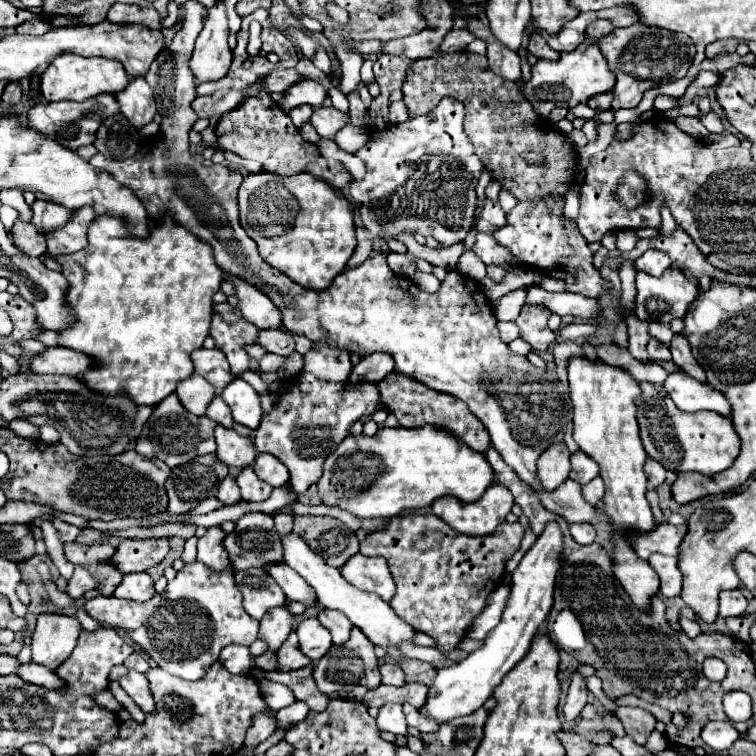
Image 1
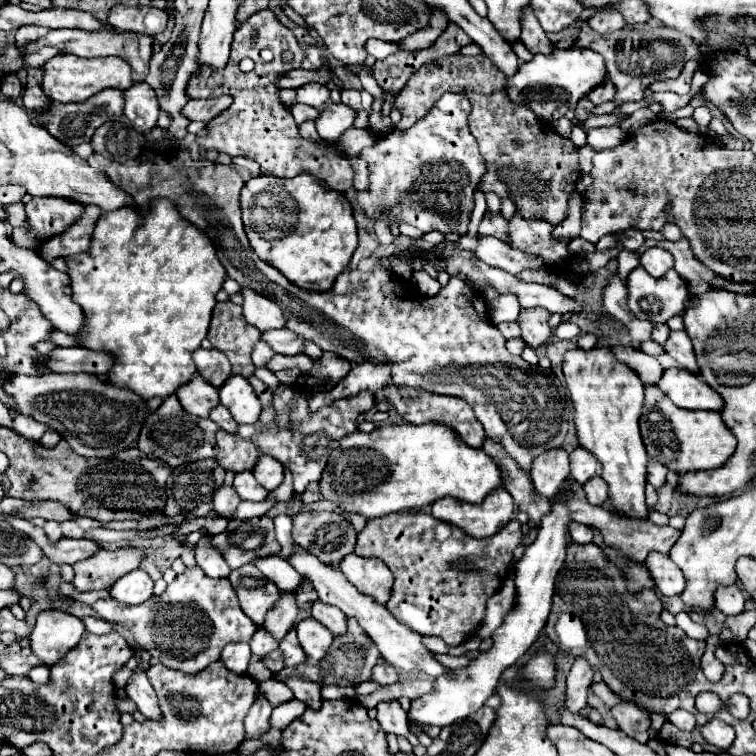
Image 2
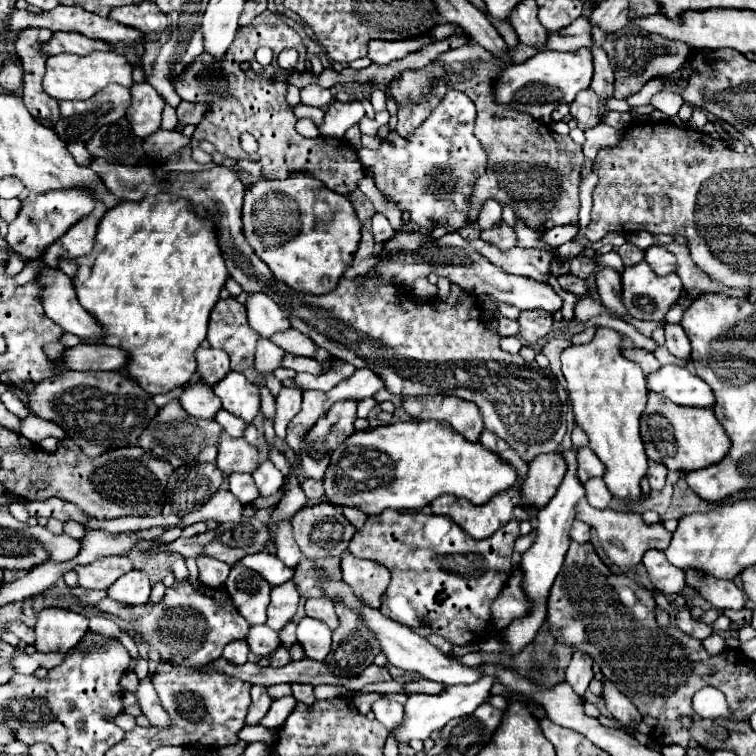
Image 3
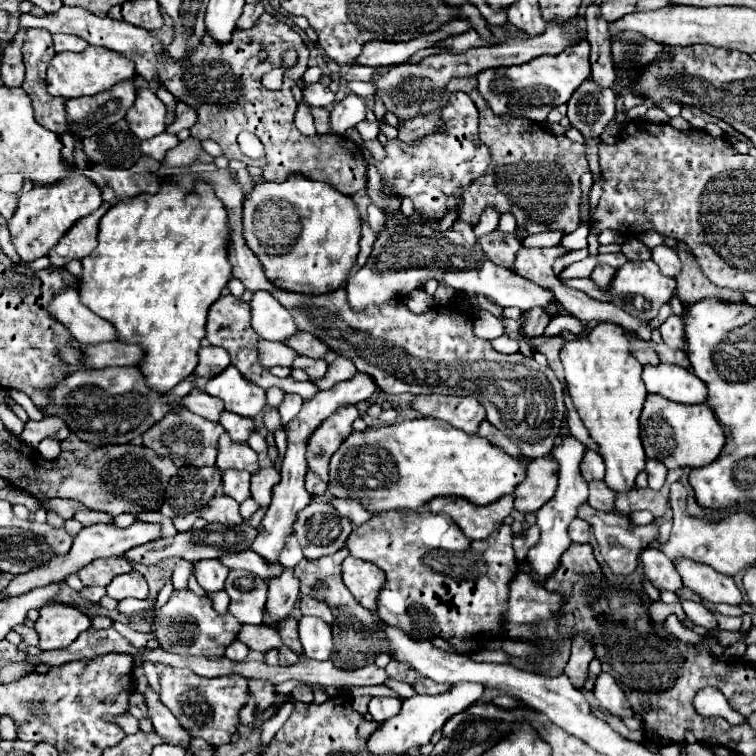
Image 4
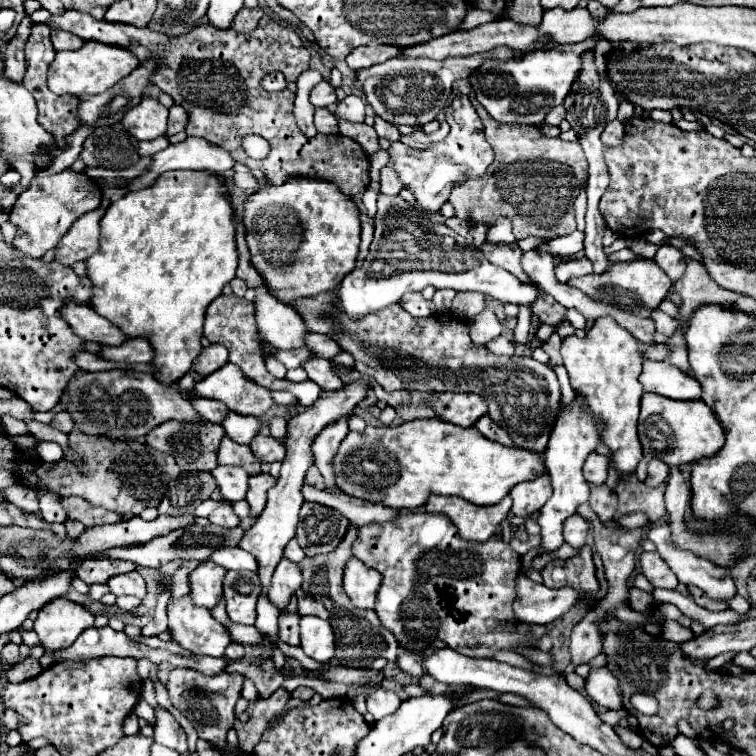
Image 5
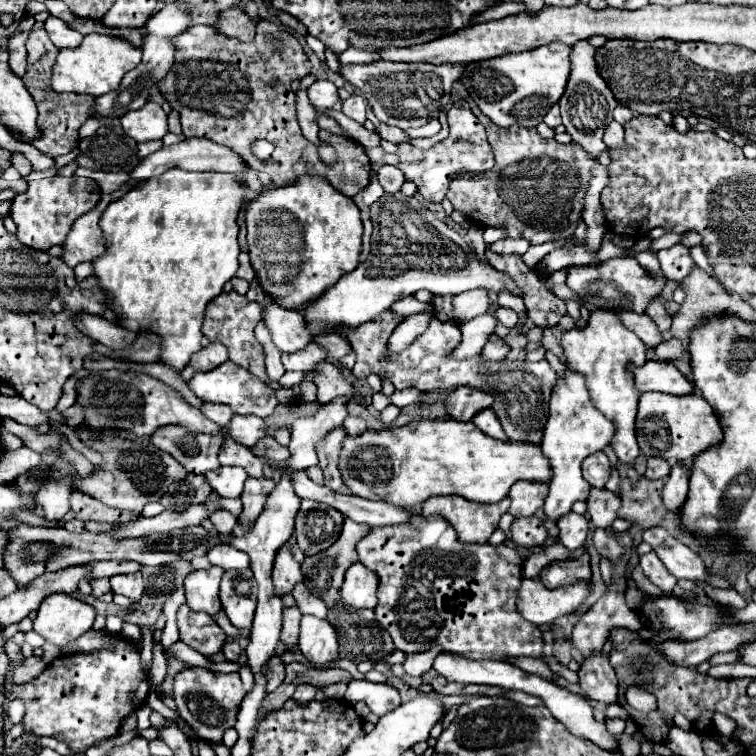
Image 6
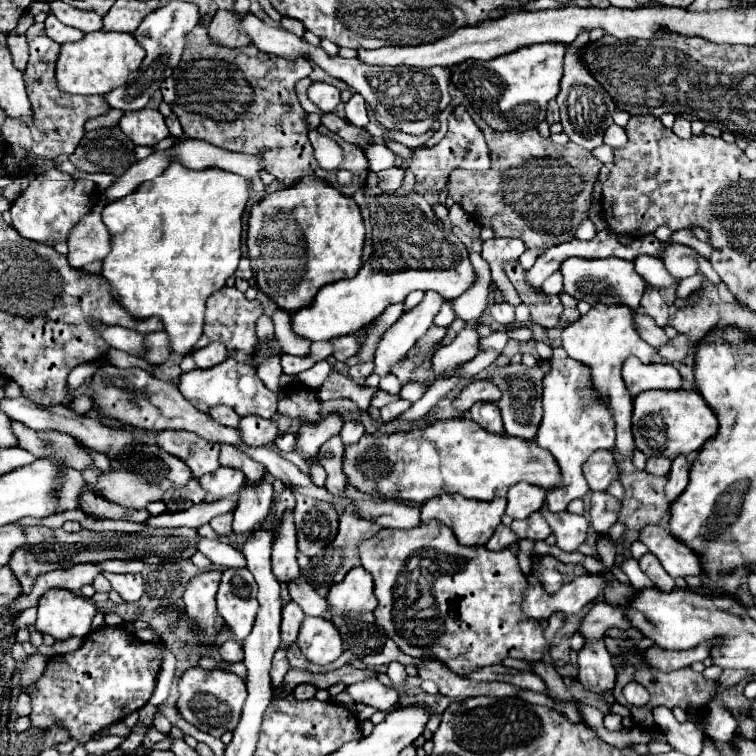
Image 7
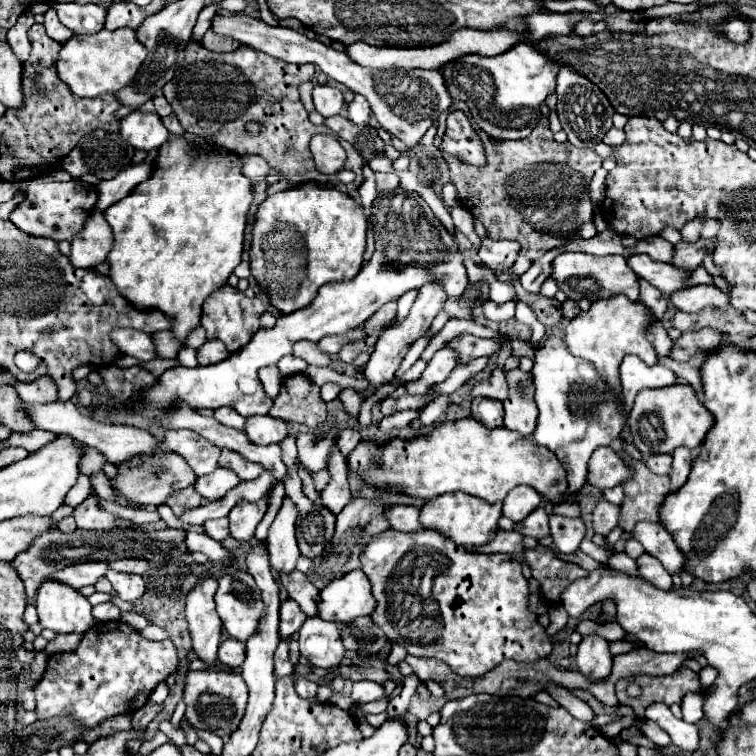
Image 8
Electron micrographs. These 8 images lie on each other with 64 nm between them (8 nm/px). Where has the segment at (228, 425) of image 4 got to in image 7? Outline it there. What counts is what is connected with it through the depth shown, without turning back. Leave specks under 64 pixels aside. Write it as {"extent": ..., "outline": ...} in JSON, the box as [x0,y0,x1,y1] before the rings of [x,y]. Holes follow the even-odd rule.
{"extent":[238,416,280,446],"outline":[[[260,416],[240,418],[238,432],[240,432],[240,438],[244,440],[244,444],[250,444],[250,446],[266,446],[266,444],[274,442],[276,436],[280,434],[274,420],[266,420]]]}

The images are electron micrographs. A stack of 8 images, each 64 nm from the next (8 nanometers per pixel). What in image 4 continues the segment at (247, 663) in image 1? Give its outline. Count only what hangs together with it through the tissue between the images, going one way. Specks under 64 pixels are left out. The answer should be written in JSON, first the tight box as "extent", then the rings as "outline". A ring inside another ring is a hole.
{"extent":[224,640,250,662],"outline":[[[234,640],[234,642],[232,642],[228,648],[226,648],[224,656],[226,656],[226,658],[230,658],[230,660],[234,660],[234,662],[242,662],[242,660],[246,660],[248,650],[250,650],[250,648],[248,648],[244,642]]]}

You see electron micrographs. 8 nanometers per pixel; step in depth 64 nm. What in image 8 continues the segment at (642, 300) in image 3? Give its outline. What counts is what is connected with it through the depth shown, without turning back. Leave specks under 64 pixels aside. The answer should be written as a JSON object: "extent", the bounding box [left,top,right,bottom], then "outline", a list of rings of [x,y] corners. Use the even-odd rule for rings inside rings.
{"extent":[552,252,640,302],"outline":[[[582,252],[560,254],[552,264],[552,278],[556,278],[560,290],[564,290],[566,296],[576,302],[582,298],[588,298],[590,302],[600,298],[608,300],[618,294],[624,294],[630,300],[638,300],[640,296],[638,276],[634,276],[624,256],[592,256]]]}

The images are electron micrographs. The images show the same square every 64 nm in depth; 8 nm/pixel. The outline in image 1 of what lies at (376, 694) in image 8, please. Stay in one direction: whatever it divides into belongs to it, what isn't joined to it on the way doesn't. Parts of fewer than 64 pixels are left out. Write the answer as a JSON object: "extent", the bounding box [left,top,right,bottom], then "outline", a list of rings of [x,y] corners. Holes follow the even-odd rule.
{"extent":[378,704,406,734],"outline":[[[386,704],[378,714],[378,728],[388,730],[392,734],[406,734],[406,718],[400,704]]]}

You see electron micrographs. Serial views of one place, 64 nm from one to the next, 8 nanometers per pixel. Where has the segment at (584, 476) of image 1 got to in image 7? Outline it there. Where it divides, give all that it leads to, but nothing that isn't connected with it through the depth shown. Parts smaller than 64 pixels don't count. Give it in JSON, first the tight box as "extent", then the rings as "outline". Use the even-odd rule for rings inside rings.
{"extent":[584,450,618,490],"outline":[[[596,450],[588,462],[584,462],[584,476],[590,484],[590,490],[606,490],[610,482],[618,480],[618,466],[612,452]]]}

